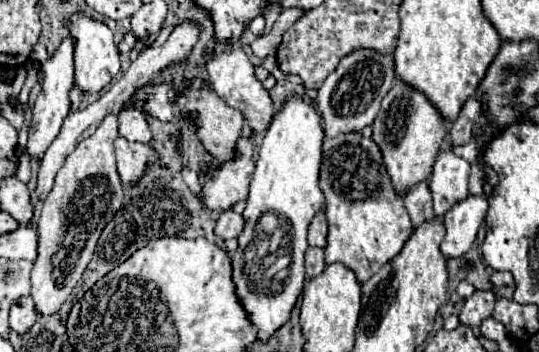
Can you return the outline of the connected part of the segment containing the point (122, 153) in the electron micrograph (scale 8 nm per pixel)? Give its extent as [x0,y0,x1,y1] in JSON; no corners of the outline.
[114,136,156,184]

